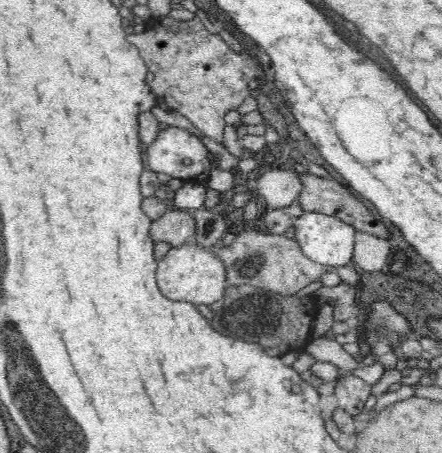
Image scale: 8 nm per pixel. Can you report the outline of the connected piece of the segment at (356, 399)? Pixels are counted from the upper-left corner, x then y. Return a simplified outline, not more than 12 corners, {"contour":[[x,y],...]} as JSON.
{"contour":[[341,374],[333,388],[338,406],[353,417],[364,411],[371,386]]}

